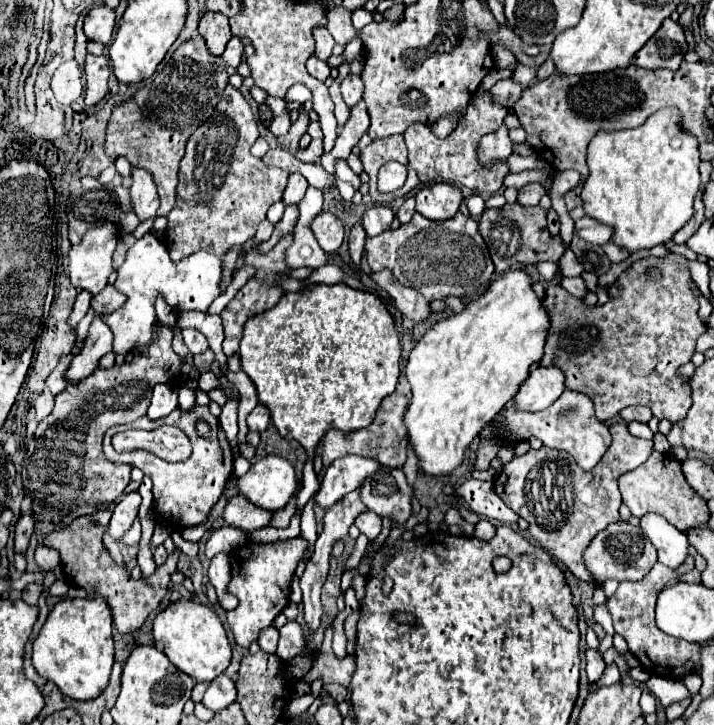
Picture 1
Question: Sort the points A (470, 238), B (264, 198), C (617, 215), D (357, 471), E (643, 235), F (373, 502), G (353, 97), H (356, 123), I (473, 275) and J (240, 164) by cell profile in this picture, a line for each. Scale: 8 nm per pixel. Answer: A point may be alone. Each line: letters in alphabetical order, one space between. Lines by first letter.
A I
B J
C E
D
F
G
H

